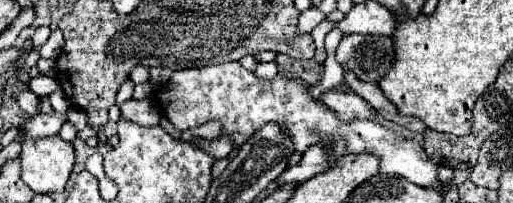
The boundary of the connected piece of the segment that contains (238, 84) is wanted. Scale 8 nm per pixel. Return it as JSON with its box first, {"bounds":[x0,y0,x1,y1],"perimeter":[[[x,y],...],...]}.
{"bounds":[156,63,438,187],"perimeter":[[[222,63],[218,67],[198,67],[176,71],[174,77],[160,87],[156,103],[164,109],[166,117],[178,131],[202,125],[206,121],[220,121],[224,125],[222,135],[232,137],[234,147],[240,147],[256,129],[274,121],[288,129],[296,151],[304,153],[310,145],[330,145],[334,157],[348,153],[374,153],[380,157],[380,173],[404,177],[420,187],[436,187],[438,165],[424,153],[420,143],[406,139],[374,121],[360,119],[342,123],[322,101],[314,101],[308,93],[310,85],[298,77],[278,75],[272,83],[264,83],[254,77],[252,71],[236,63]]]}

